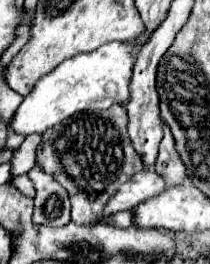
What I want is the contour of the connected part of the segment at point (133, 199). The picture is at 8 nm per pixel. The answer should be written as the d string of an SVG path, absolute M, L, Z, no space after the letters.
M146 168L138 174L134 174L128 182L124 182L114 198L108 202L104 214L116 214L120 210L132 210L144 198L154 198L160 194L160 190L166 190L168 184L164 184L164 178L160 178L152 168Z

